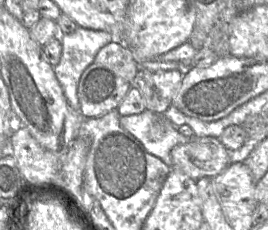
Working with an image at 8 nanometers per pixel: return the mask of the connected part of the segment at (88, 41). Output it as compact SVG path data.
M78 27L73 33L60 35L62 53L54 72L69 105L78 110L77 86L84 70L97 52L112 42L106 31Z

